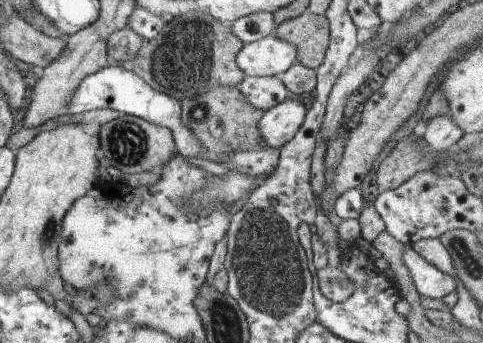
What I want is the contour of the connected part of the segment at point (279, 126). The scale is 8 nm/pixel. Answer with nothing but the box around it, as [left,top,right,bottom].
[258,97,307,151]

